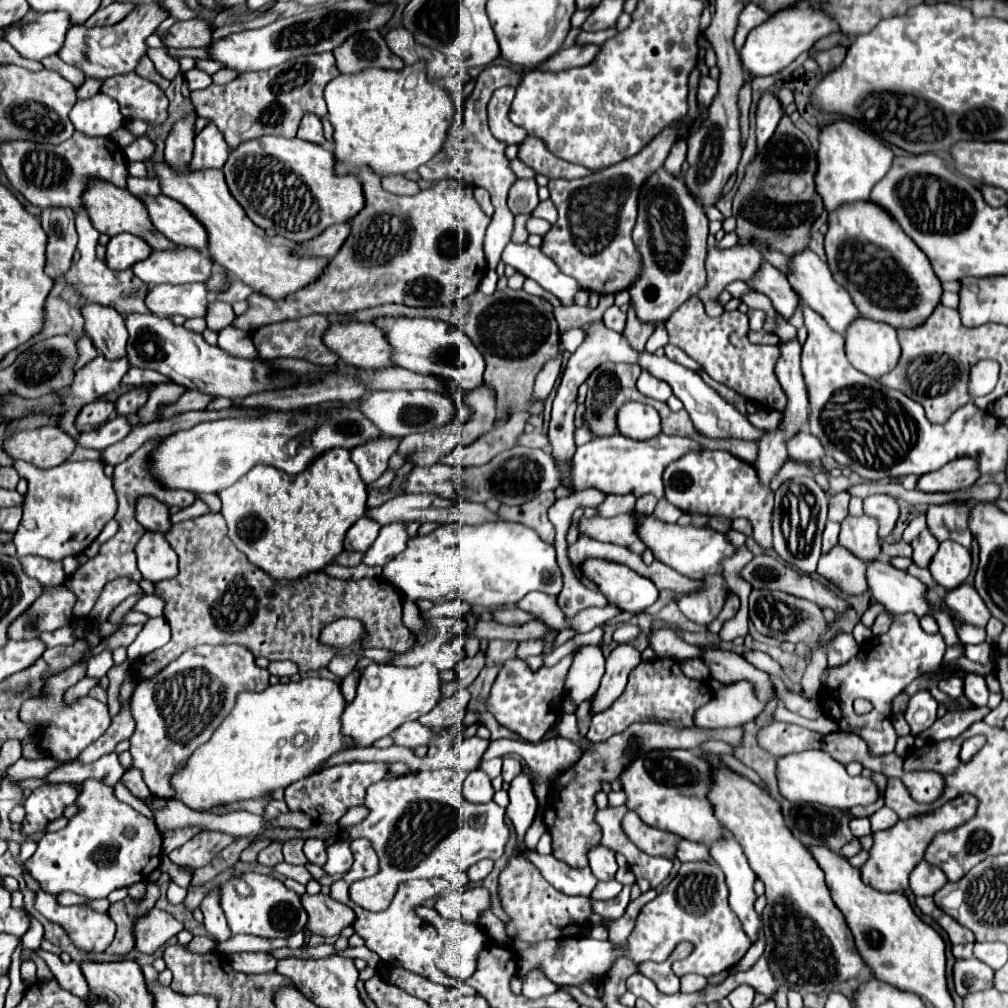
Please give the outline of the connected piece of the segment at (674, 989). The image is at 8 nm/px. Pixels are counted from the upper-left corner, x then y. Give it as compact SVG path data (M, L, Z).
M639 963L639 971L649 977L663 993L679 993L679 977L671 971L669 963Z

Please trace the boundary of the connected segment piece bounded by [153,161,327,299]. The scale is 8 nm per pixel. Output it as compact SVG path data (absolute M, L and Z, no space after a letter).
M167 161L155 163L153 169L159 179L161 193L179 201L207 229L207 249L211 259L219 267L241 279L245 285L249 285L253 291L273 299L283 299L289 293L295 293L301 287L309 285L323 273L327 259L297 257L291 251L297 247L295 241L287 241L279 235L267 237L265 231L245 215L239 203L231 197L221 169L191 171L189 165L173 167Z

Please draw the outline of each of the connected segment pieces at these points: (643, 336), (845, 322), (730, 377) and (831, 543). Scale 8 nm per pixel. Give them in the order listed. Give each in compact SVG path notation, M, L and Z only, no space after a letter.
M627 313L627 327L623 331L623 335L631 341L631 345L645 345L647 339L651 337L655 325L643 325L643 321L639 321L635 317L635 313Z
M805 249L803 253L795 253L791 257L791 277L787 277L787 279L789 279L791 287L795 289L797 297L807 307L811 307L815 313L819 313L833 331L843 335L847 331L847 327L851 325L851 321L855 321L859 317L859 309L851 301L849 293L833 279L827 263L821 261L811 249Z
M699 297L687 299L681 309L677 309L667 319L669 343L683 349L695 361L699 361L701 369L715 381L731 387L739 395L759 401L767 409L785 409L787 397L777 383L775 364L780 355L778 345L753 345L747 337L749 323L747 315L741 311L723 311L719 317L709 317Z
M829 521L823 531L823 553L827 553L827 549L833 549L837 545L837 535L839 535L839 523Z

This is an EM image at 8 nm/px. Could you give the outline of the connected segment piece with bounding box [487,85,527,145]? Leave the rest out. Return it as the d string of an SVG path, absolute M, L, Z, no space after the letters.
M509 85L501 87L493 93L493 97L487 105L489 129L499 141L519 145L527 137L527 133L523 129L519 129L517 125L513 125L509 119L509 105L511 105L513 97L515 97L515 87L509 87Z

